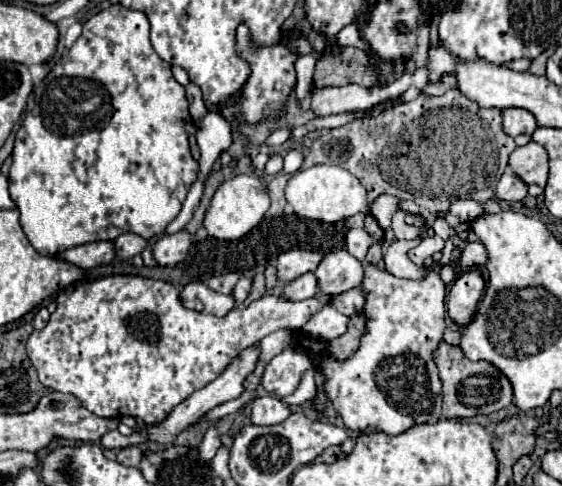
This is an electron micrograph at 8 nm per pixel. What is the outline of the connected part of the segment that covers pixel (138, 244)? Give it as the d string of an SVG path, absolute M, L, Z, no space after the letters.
M125 233L115 239L117 257L121 257L121 259L131 259L131 257L139 255L145 245L147 245L147 241L139 235L133 235L133 233Z

